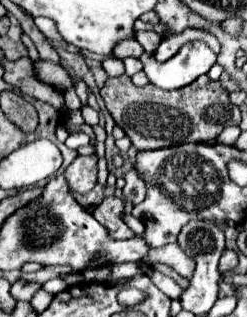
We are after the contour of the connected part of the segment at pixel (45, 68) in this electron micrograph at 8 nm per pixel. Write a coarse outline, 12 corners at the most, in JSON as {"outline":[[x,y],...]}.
{"outline":[[49,61],[35,63],[41,81],[71,87],[67,69]]}

